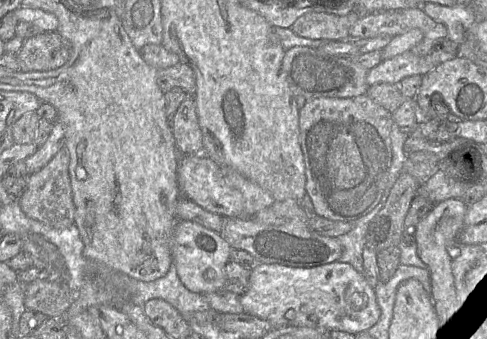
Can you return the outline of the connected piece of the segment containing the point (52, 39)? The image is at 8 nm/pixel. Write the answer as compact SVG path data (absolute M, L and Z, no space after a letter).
M40 31L25 40L17 53L20 71L49 71L62 66L70 56L70 47L57 31Z

